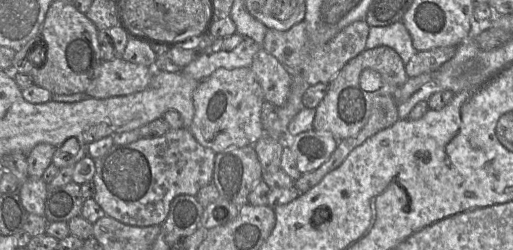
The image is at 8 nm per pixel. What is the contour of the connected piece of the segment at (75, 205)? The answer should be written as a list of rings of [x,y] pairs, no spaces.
[[[73,180],[56,188],[48,188],[44,216],[48,222],[68,222],[81,215],[84,198],[81,187]]]

